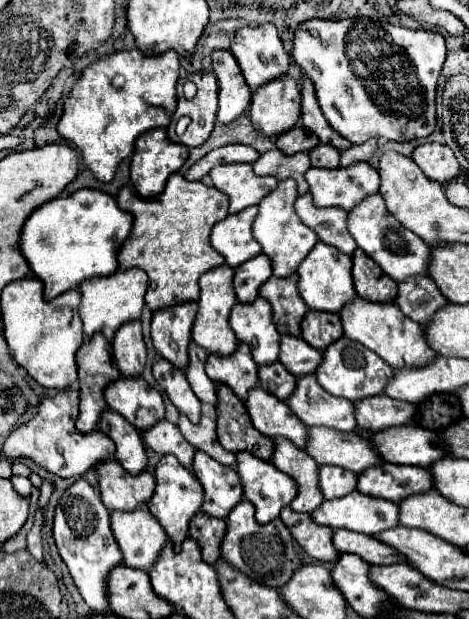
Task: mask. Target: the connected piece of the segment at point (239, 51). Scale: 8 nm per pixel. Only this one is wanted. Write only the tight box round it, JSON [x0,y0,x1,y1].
[231,23,291,91]

